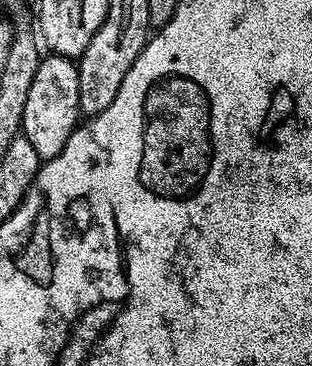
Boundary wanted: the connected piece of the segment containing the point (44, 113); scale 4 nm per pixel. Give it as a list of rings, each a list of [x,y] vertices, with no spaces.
[[[49,53],[41,57],[38,72],[30,83],[30,92],[26,92],[26,108],[22,108],[22,137],[30,140],[34,152],[41,160],[58,156],[66,148],[66,140],[75,132],[82,115],[79,111],[78,72],[79,65],[73,59],[64,58],[61,54]]]

